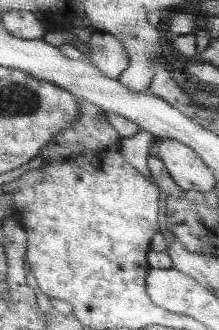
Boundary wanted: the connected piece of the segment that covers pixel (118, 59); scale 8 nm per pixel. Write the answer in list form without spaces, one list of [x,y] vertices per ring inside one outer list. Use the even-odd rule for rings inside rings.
[[[96,32],[88,43],[91,50],[85,59],[98,65],[106,76],[120,79],[123,72],[130,68],[131,54],[126,43],[117,36],[106,32]]]

